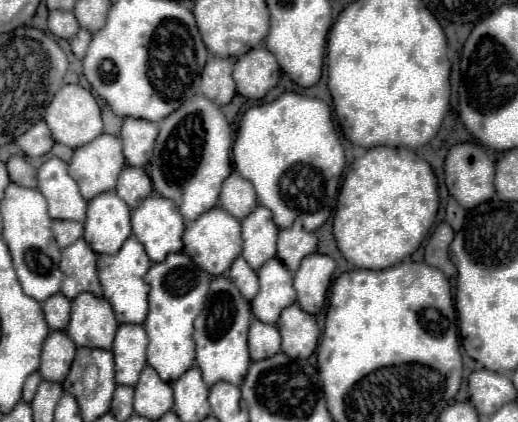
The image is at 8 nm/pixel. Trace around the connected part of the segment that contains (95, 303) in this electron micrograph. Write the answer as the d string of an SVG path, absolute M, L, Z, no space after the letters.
M80 293L72 301L72 315L66 333L76 343L76 347L110 349L116 327L118 321L104 297Z

